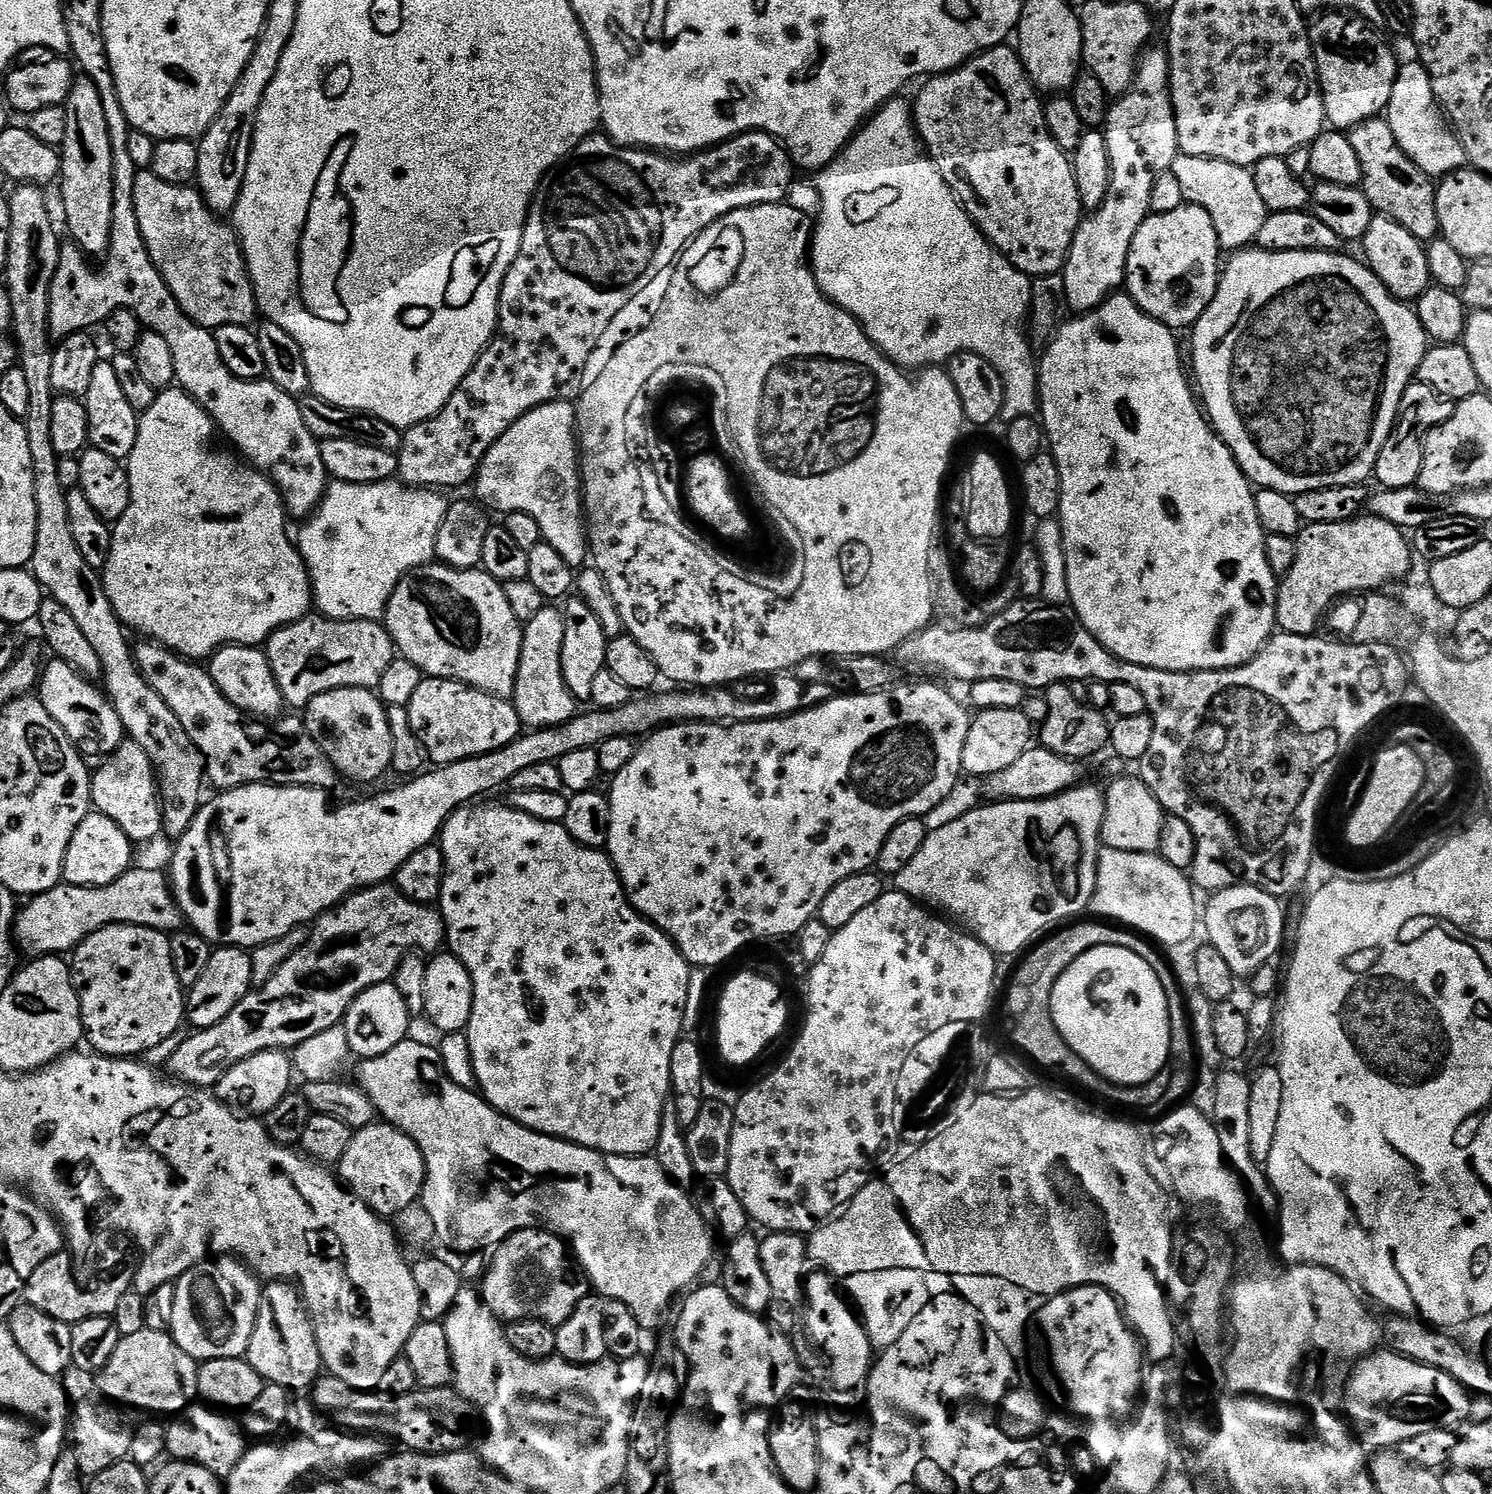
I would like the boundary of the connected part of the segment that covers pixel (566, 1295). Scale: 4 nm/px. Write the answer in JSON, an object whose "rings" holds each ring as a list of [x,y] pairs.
{"rings":[[[539,1228],[513,1232],[496,1245],[491,1256],[492,1261],[484,1272],[482,1299],[501,1322],[541,1320],[559,1326],[570,1318],[578,1302],[589,1295],[590,1285],[574,1263],[565,1241],[550,1232]]]}

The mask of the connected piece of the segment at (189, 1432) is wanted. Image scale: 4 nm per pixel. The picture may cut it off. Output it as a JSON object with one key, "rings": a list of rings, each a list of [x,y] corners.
{"rings":[[[200,1402],[185,1408],[171,1421],[173,1424],[167,1425],[167,1455],[176,1462],[202,1466],[210,1470],[217,1478],[227,1478],[234,1470],[234,1466],[242,1462],[246,1451],[246,1443],[244,1444],[246,1436],[241,1425],[237,1421],[235,1424],[228,1416],[231,1415],[220,1410],[213,1410]]]}

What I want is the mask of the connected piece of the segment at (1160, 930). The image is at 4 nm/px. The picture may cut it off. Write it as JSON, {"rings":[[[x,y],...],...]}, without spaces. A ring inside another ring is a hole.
{"rings":[[[1101,847],[1098,854],[1098,874],[1096,875],[1096,889],[1092,895],[1092,903],[1090,905],[1091,911],[1096,911],[1098,915],[1105,916],[1106,919],[1112,920],[1108,922],[1115,922],[1117,925],[1123,926],[1128,930],[1135,930],[1137,933],[1143,934],[1145,937],[1151,938],[1157,945],[1165,946],[1169,944],[1170,947],[1176,948],[1179,944],[1184,944],[1192,935],[1195,934],[1196,928],[1198,932],[1198,904],[1196,908],[1196,896],[1194,885],[1187,875],[1181,869],[1170,866],[1170,862],[1166,862],[1158,854],[1151,852],[1131,852],[1130,850],[1114,850],[1113,848]]]}

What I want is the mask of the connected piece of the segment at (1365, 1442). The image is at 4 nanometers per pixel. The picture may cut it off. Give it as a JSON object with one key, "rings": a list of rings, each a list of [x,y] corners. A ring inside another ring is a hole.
{"rings":[[[1377,1350],[1352,1365],[1342,1393],[1342,1408],[1365,1449],[1392,1450],[1425,1430],[1456,1430],[1467,1425],[1471,1399],[1468,1389],[1450,1378],[1450,1374],[1414,1362],[1399,1352]]]}

